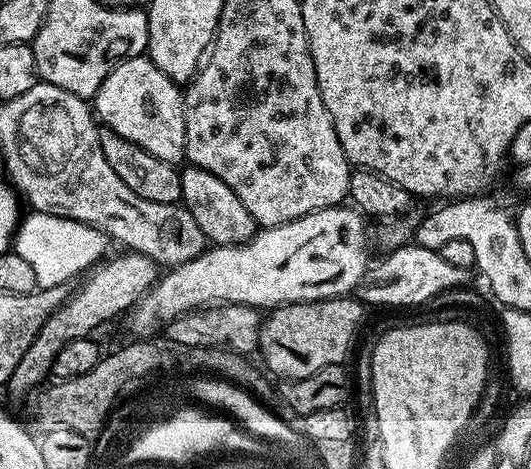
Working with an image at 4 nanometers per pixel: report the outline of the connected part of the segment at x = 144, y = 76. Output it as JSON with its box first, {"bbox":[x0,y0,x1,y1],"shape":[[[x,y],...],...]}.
{"bbox":[92,56,186,163],"shape":[[[148,56],[141,58],[125,58],[120,65],[112,68],[100,84],[98,93],[92,99],[92,110],[97,121],[105,129],[116,132],[124,140],[144,148],[144,152],[152,152],[162,162],[181,163],[186,157],[186,100],[179,83],[173,82]]]}

